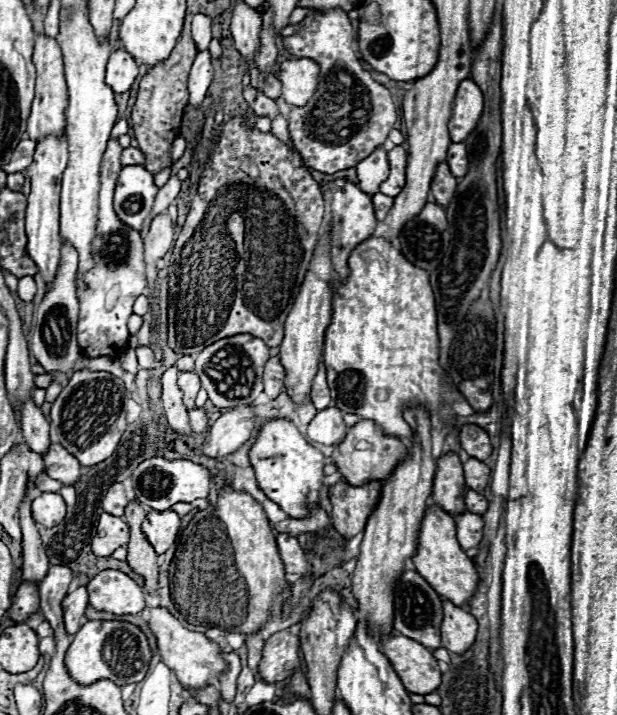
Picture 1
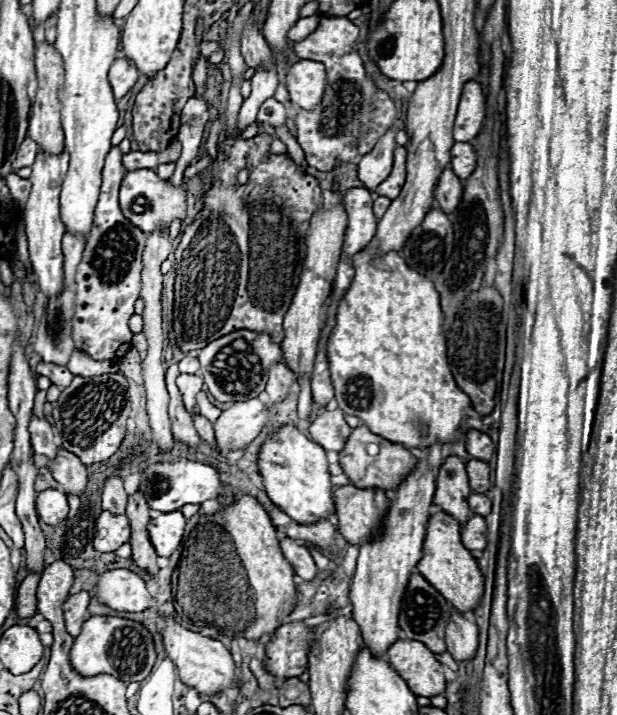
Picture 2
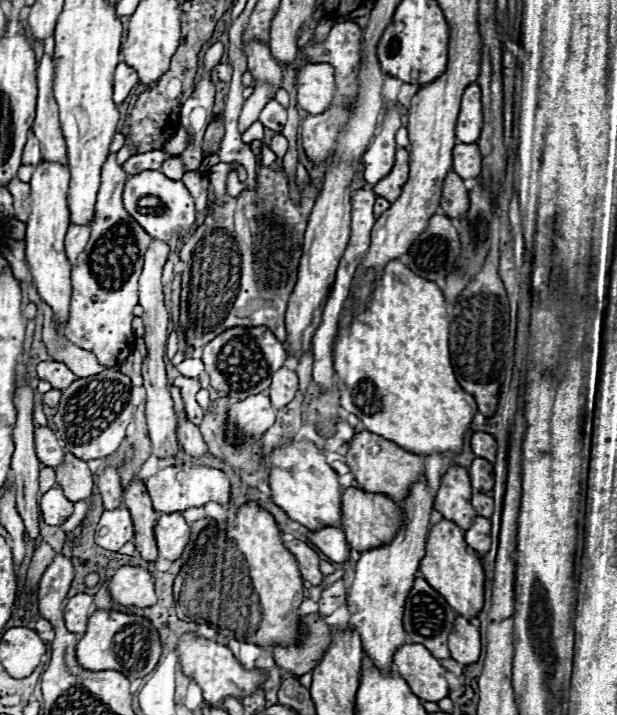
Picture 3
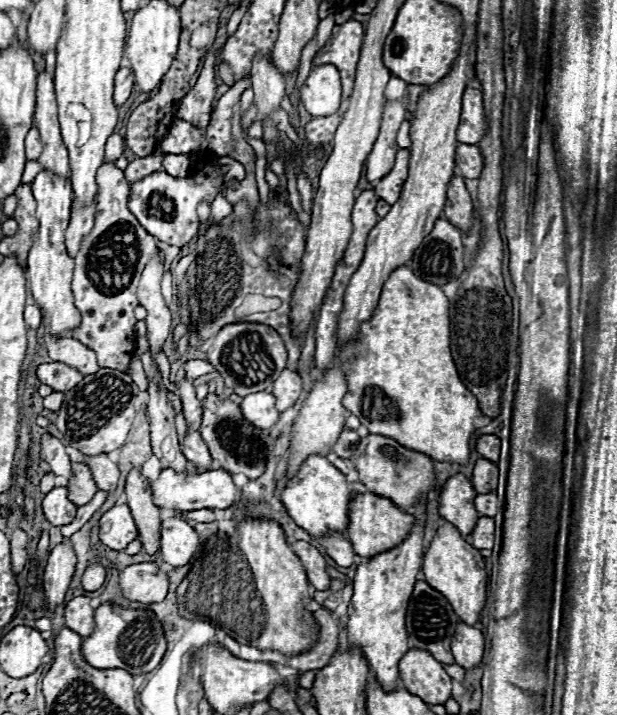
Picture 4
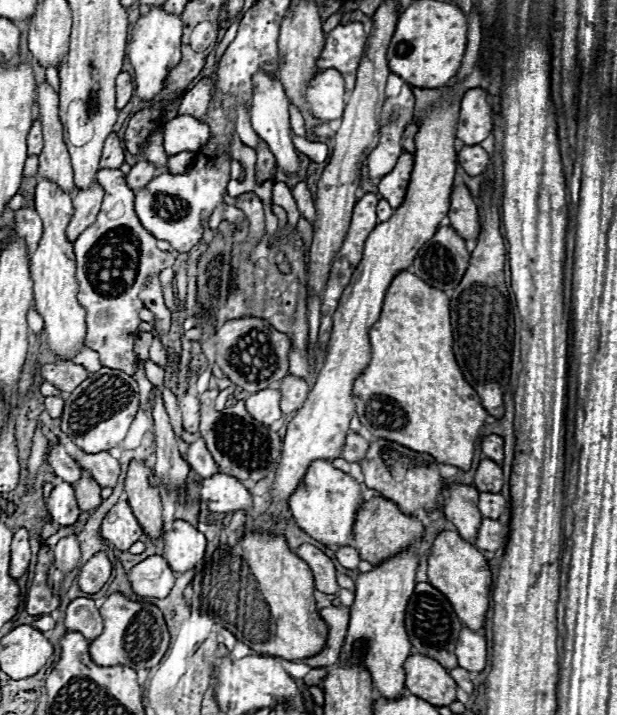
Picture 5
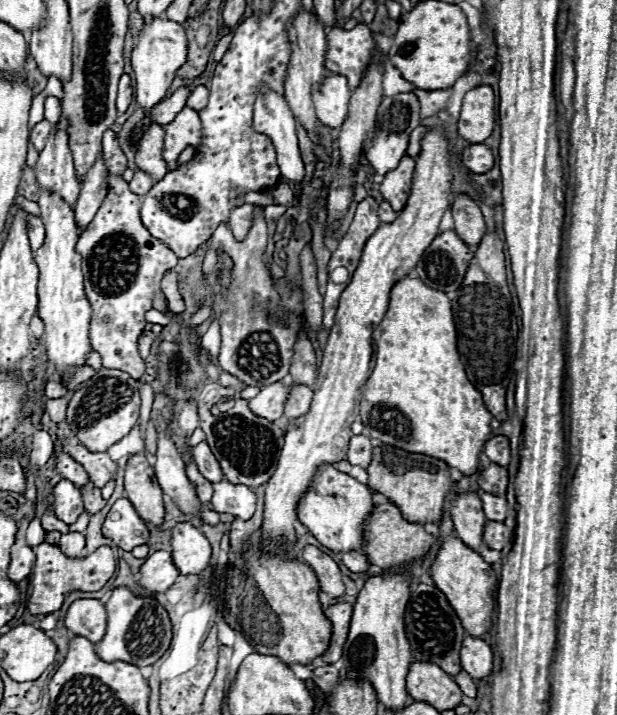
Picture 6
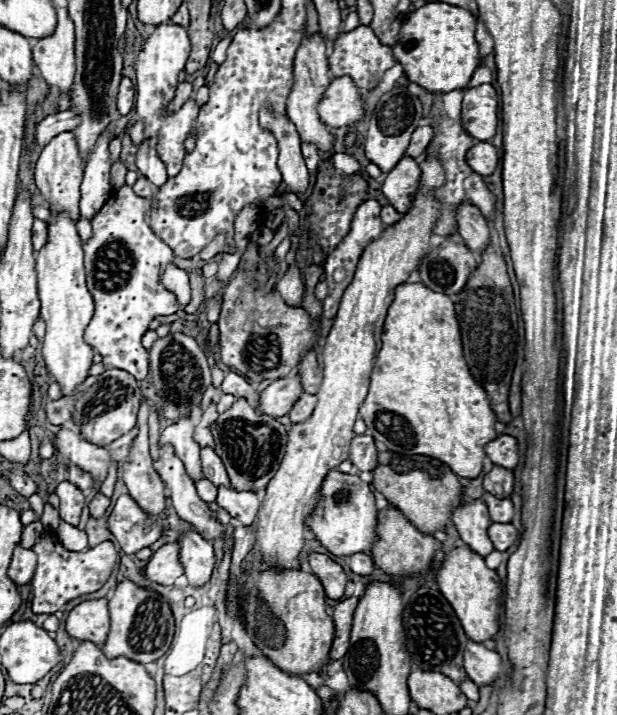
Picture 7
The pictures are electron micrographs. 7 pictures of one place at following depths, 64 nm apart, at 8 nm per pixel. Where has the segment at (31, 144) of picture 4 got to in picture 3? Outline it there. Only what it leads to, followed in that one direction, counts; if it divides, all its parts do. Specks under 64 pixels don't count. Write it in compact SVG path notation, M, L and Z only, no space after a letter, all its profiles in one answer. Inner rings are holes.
M34 132L28 134L28 142L24 146L24 154L22 154L22 164L40 164L40 150L38 150L38 140L34 136Z

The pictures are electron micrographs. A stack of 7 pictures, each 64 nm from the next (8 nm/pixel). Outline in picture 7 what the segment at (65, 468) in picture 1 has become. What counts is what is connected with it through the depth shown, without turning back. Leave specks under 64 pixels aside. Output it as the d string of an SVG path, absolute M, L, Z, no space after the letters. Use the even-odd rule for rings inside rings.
M98 492L96 498L90 502L90 514L92 514L92 518L102 518L104 512L108 510L108 506L110 506L110 498Z

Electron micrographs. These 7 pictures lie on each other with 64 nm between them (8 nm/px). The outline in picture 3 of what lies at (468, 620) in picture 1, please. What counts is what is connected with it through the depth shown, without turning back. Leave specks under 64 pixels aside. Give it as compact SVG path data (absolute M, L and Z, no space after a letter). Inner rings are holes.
M458 616L452 628L452 634L448 638L448 648L452 658L462 664L470 666L480 658L480 632L474 624L470 624L466 618Z

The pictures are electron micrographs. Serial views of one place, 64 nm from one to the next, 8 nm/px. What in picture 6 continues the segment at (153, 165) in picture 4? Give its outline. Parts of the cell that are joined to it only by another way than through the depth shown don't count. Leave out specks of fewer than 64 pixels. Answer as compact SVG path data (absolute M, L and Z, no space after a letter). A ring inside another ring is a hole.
M136 170L136 172L134 172L134 178L132 178L132 182L130 182L130 188L132 188L134 194L144 196L144 194L148 194L148 190L152 188L152 178L150 178L144 170Z

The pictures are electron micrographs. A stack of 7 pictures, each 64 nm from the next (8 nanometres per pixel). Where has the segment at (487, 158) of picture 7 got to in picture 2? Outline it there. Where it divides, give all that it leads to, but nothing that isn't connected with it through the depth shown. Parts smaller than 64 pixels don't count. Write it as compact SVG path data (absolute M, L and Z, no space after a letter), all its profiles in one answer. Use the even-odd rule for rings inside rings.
M456 142L452 146L452 170L456 172L458 178L466 180L474 170L476 170L476 150L468 142Z

